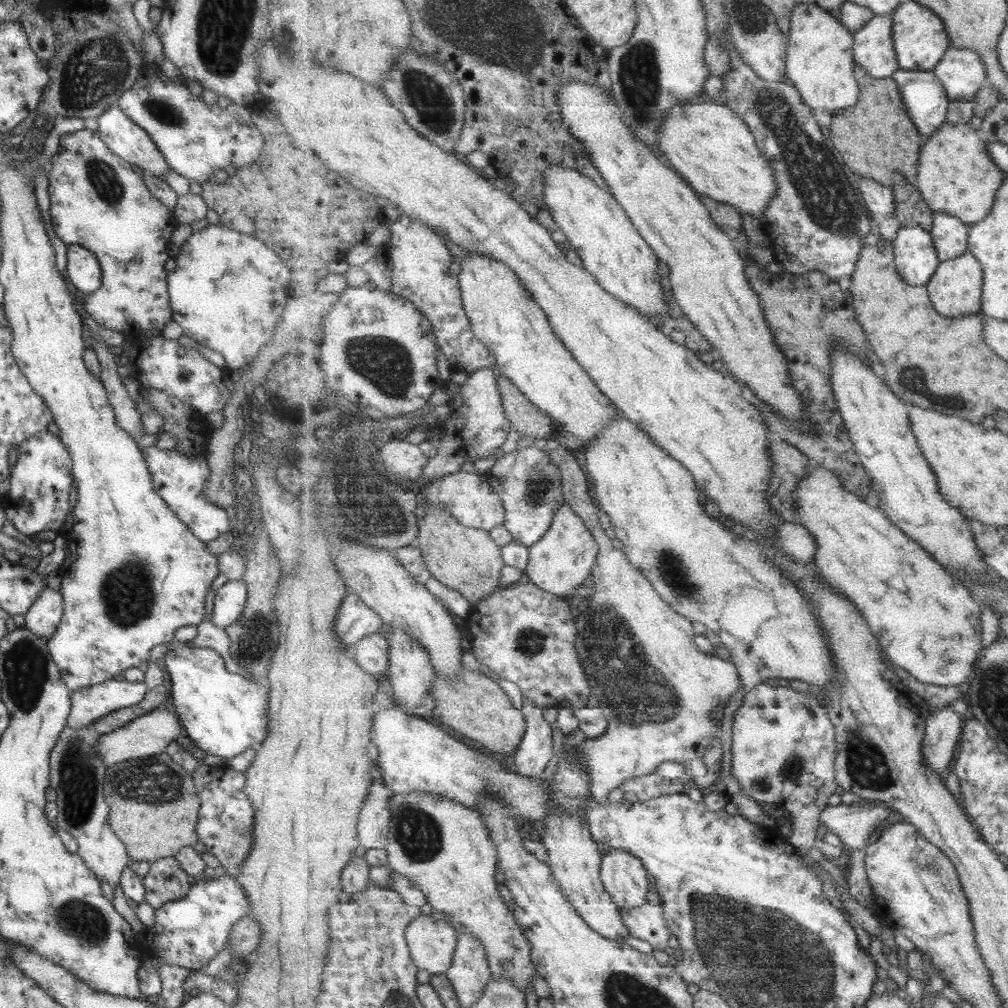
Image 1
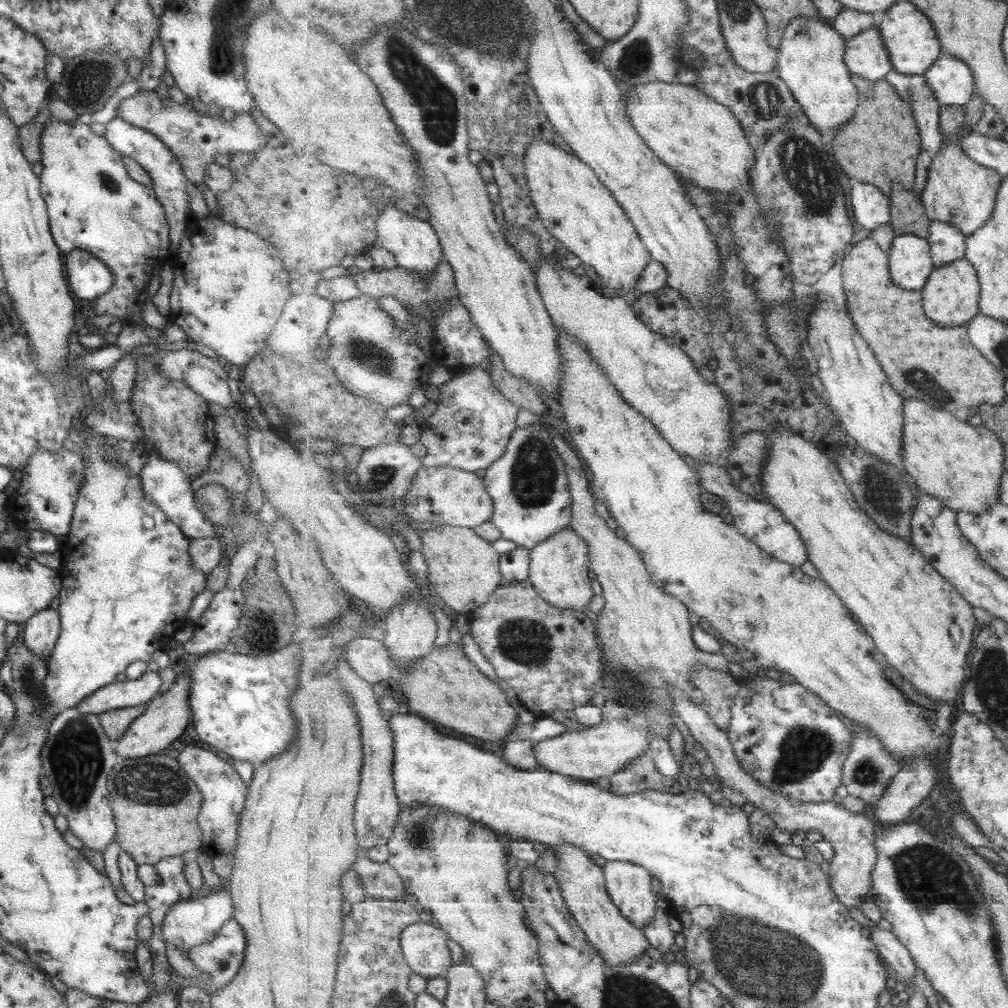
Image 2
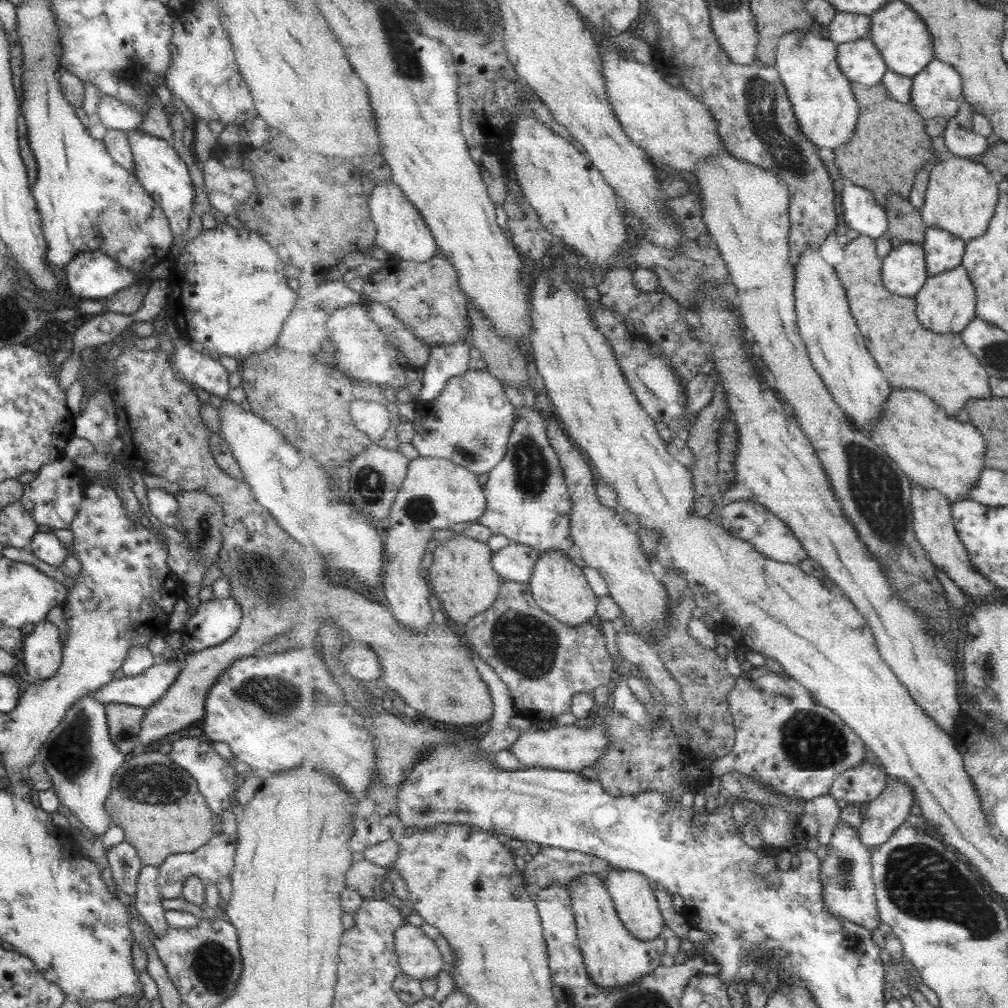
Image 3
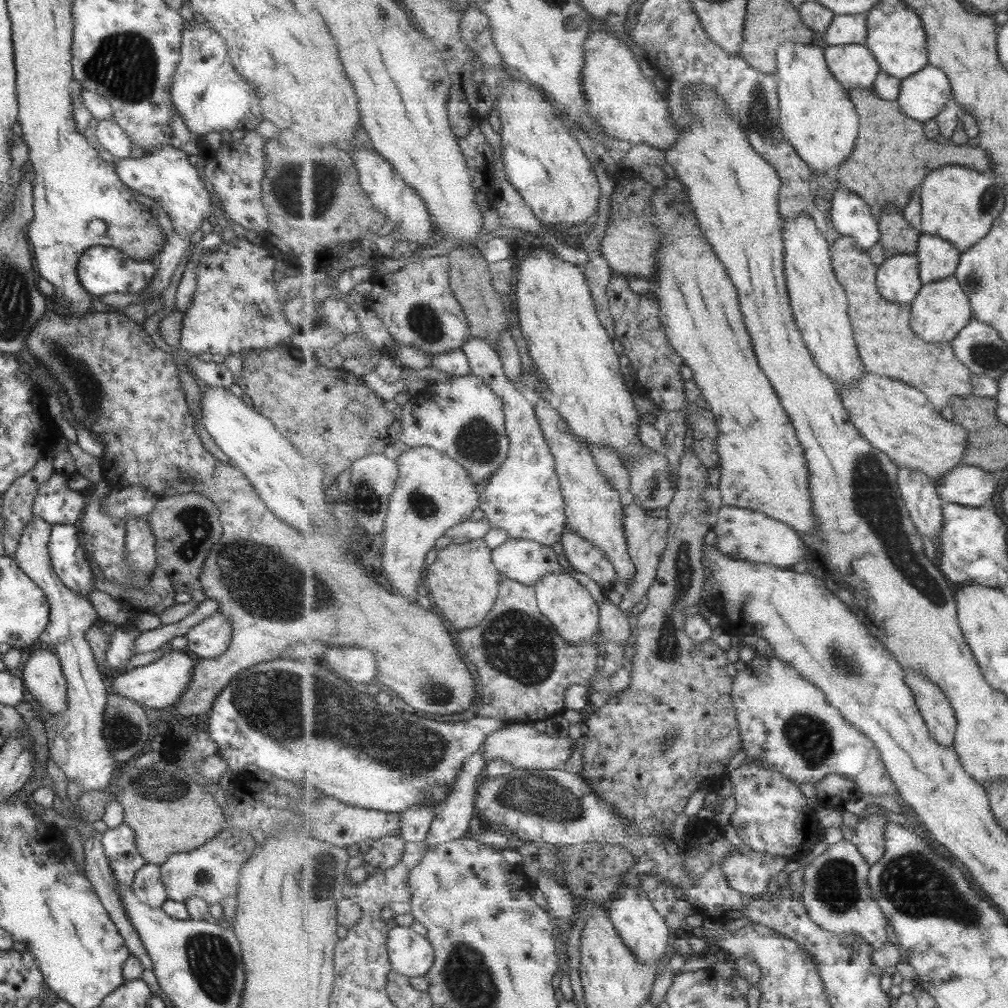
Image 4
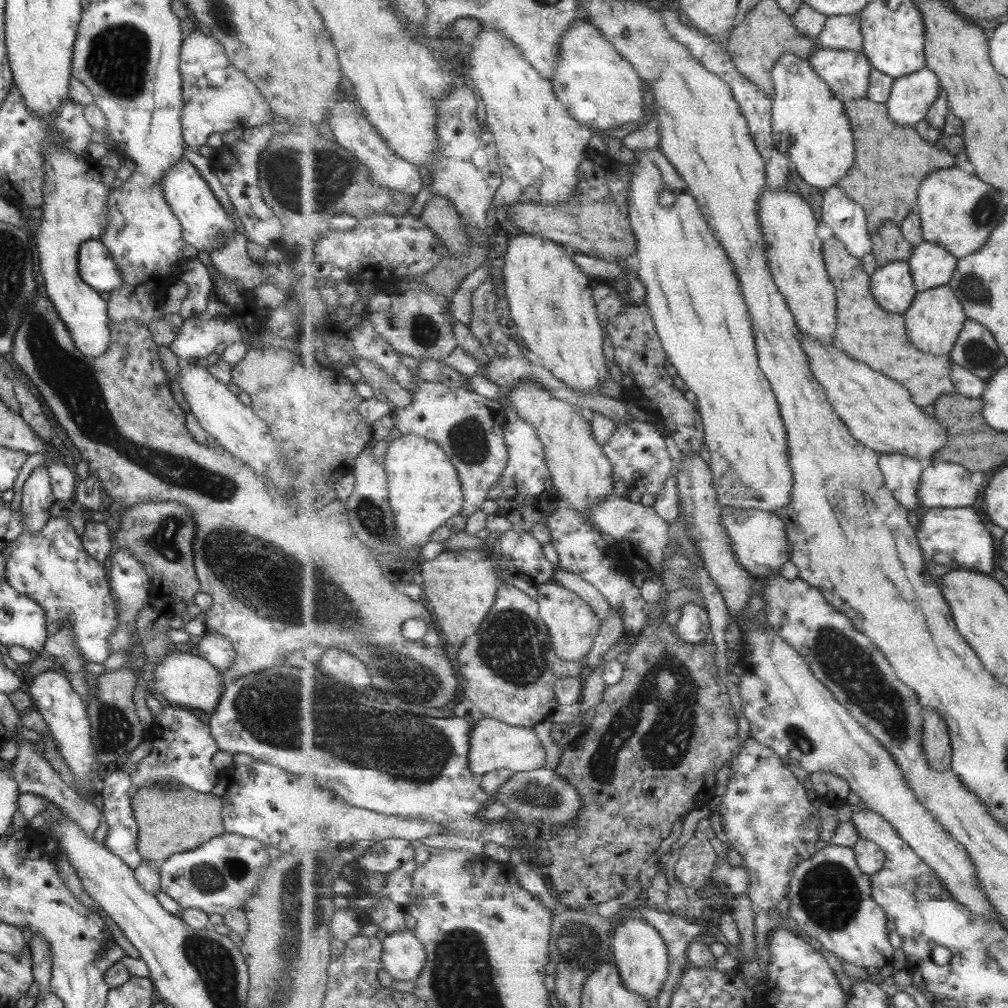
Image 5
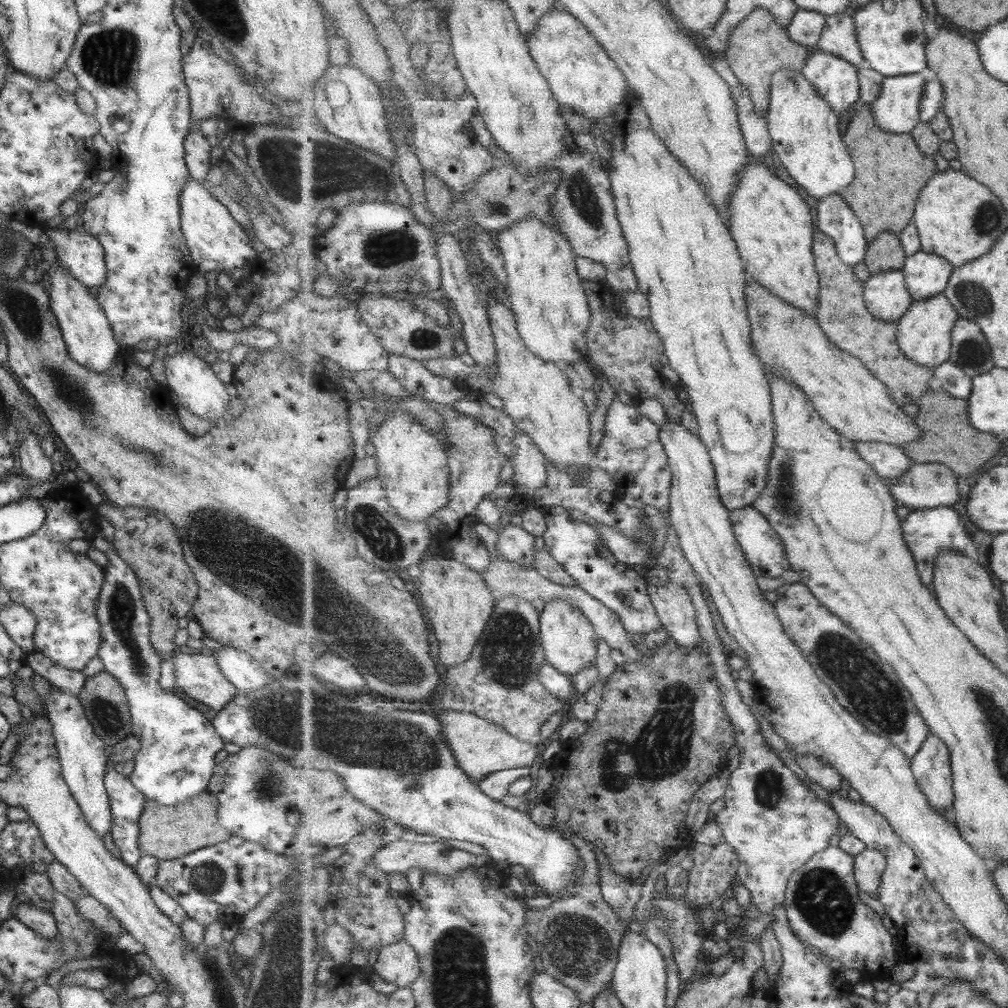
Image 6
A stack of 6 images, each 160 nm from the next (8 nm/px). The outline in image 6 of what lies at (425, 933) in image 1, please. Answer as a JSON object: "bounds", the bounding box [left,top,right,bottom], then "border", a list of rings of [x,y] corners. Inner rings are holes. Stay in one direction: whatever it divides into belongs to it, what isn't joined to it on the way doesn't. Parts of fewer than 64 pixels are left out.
{"bounds":[373,939,421,988],"border":[[[405,939],[380,949],[373,966],[376,973],[399,988],[409,988],[421,974],[420,957]]]}

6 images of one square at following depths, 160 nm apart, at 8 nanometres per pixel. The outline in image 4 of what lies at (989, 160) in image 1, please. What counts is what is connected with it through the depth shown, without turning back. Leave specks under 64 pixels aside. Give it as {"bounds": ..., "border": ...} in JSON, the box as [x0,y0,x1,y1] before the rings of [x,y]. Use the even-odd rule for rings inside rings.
{"bounds":[921,165,1005,253],"border":[[[945,165],[927,175],[922,189],[921,232],[944,237],[962,253],[985,238],[1005,206],[1005,185],[992,175],[961,165]]]}

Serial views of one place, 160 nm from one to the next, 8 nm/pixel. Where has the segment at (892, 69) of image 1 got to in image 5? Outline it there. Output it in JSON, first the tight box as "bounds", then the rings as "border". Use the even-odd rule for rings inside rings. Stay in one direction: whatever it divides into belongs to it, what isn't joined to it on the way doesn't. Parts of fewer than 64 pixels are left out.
{"bounds":[809,47,874,102],"border":[[[818,47],[809,58],[817,74],[827,80],[843,102],[868,97],[874,66],[862,52]]]}

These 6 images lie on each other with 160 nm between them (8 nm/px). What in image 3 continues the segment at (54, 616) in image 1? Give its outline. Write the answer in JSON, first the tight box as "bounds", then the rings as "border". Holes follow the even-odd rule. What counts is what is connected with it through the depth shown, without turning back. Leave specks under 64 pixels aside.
{"bounds":[22,619,62,681],"border":[[[45,619],[23,636],[22,665],[32,681],[54,676],[62,661],[62,648],[57,627]]]}

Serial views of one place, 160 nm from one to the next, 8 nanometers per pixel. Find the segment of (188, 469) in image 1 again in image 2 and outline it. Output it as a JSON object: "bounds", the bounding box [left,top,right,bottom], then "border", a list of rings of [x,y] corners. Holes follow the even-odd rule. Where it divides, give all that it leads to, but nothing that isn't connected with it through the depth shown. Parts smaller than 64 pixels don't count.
{"bounds":[139,452,220,539],"border":[[[150,452],[147,463],[140,469],[139,477],[142,493],[188,538],[200,539],[217,537],[220,530],[198,511],[193,502],[190,481],[183,476],[181,469],[169,460],[163,460],[158,454]]]}

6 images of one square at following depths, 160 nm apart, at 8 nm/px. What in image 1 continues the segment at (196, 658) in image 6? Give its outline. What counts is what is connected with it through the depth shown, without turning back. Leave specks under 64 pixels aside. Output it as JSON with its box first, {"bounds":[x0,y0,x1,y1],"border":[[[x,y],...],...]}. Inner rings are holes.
{"bounds":[66,679,147,729],"border":[[[109,679],[71,692],[66,726],[78,729],[91,725],[105,713],[137,704],[147,691],[143,681],[132,683],[125,679]]]}

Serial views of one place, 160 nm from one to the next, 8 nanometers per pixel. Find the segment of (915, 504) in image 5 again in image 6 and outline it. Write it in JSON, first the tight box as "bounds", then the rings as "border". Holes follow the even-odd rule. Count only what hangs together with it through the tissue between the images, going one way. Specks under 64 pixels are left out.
{"bounds":[855,441,915,484],"border":[[[855,441],[856,450],[883,477],[885,484],[896,483],[915,464],[912,457],[897,445],[875,441]]]}

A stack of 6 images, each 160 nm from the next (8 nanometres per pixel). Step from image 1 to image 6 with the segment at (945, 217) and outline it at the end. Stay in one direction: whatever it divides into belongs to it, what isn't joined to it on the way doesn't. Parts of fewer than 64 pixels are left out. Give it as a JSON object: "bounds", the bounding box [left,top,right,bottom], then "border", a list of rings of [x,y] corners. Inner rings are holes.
{"bounds":[902,250,954,301],"border":[[[923,250],[908,256],[902,271],[913,301],[921,301],[938,295],[948,287],[954,266],[945,257]]]}

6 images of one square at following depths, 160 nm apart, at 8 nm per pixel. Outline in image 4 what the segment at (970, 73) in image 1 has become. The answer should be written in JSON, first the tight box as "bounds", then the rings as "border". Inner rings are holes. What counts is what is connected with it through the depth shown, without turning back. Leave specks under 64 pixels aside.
{"bounds":[898,64,954,123],"border":[[[929,64],[902,79],[898,103],[907,116],[924,123],[939,115],[954,98],[948,73]]]}

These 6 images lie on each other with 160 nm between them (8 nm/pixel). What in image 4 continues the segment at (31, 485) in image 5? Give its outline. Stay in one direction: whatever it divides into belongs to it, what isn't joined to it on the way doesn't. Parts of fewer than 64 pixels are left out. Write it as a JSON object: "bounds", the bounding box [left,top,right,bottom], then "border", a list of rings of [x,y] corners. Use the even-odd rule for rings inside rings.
{"bounds":[12,514,114,792],"border":[[[32,514],[21,529],[12,558],[21,572],[46,596],[48,621],[38,641],[53,648],[53,654],[58,658],[66,680],[66,709],[49,715],[42,724],[46,732],[48,757],[63,772],[67,782],[75,781],[81,792],[103,791],[111,778],[114,763],[101,736],[102,710],[107,692],[85,640],[85,631],[99,617],[87,598],[69,591],[53,572],[47,550],[51,527],[42,518]]]}

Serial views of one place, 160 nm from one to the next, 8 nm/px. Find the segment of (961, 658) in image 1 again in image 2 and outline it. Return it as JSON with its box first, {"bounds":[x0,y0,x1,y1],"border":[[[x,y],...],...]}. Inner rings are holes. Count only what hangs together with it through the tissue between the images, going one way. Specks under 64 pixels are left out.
{"bounds":[762,428,981,702],"border":[[[777,428],[773,434],[768,434],[771,438],[770,451],[762,470],[762,483],[764,494],[768,496],[770,502],[779,509],[785,518],[793,523],[793,526],[797,527],[797,530],[801,533],[802,539],[805,541],[808,550],[808,561],[811,562],[820,574],[820,579],[827,583],[837,596],[844,600],[845,606],[854,613],[858,622],[863,626],[864,631],[873,637],[877,648],[885,655],[885,658],[889,661],[889,664],[893,665],[896,670],[901,674],[910,687],[915,688],[919,694],[925,695],[935,702],[952,702],[958,700],[961,691],[966,685],[966,681],[969,675],[968,668],[968,656],[969,651],[974,646],[975,633],[981,628],[978,624],[975,616],[973,616],[973,606],[965,597],[961,596],[961,593],[956,589],[956,585],[953,585],[951,581],[947,581],[937,569],[929,564],[929,561],[924,557],[924,553],[916,547],[913,540],[905,540],[900,536],[893,536],[892,532],[887,532],[884,528],[881,528],[863,508],[856,501],[856,497],[853,494],[852,489],[849,488],[848,483],[844,479],[843,473],[833,460],[829,458],[829,454],[821,452],[820,448],[817,448],[815,444],[785,430],[785,428]]]}

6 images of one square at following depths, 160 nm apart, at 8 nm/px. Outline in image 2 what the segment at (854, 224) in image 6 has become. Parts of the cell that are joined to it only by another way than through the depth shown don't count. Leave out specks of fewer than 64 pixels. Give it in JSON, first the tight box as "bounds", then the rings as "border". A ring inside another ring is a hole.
{"bounds":[851,184,892,232],"border":[[[855,184],[851,190],[854,219],[872,232],[892,219],[892,201],[873,184]]]}

